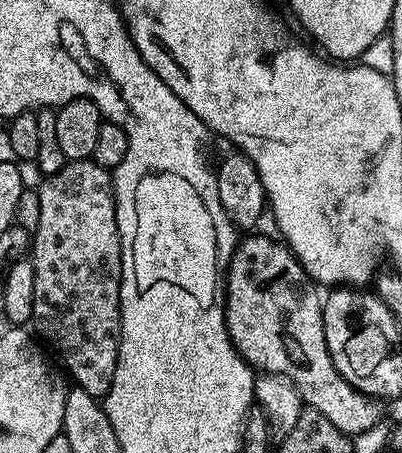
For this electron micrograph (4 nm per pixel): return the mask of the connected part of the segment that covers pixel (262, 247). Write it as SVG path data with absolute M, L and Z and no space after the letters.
M254 232L243 237L246 239L242 238L233 247L235 250L230 258L230 267L227 270L225 267L224 270L224 315L230 343L238 349L238 354L255 371L278 374L289 380L298 389L298 395L301 396L303 403L309 409L320 412L320 416L332 420L332 424L336 424L340 432L357 436L365 430L372 429L382 418L383 403L371 400L367 394L352 388L344 380L344 376L336 372L324 336L323 299L320 294L318 298L319 291L315 283L307 279L306 269L294 257L289 246L283 244L277 237L265 238L258 233Z

